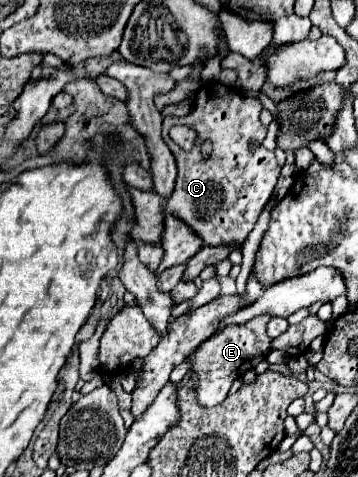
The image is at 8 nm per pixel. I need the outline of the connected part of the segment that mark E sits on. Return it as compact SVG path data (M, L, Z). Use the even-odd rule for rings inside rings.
M258 316L248 324L224 328L222 332L206 340L202 346L198 346L198 350L190 356L192 372L198 378L196 398L202 406L210 408L214 404L220 404L228 396L232 382L240 378L246 370L256 368L256 364L268 356L268 352L272 350L270 348L272 338L266 334L266 324L268 324L268 316Z

